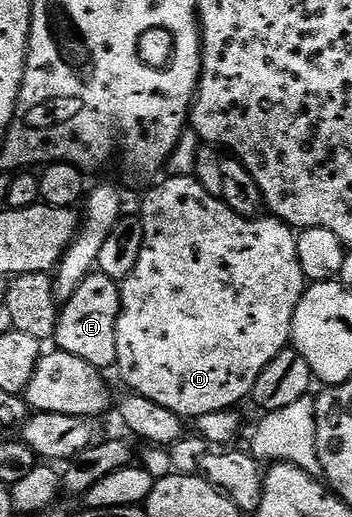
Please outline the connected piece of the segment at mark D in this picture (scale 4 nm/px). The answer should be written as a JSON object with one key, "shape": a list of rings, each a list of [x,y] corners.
{"shape":[[[167,176],[167,181],[159,180],[155,189],[146,193],[142,201],[142,226],[144,227],[144,247],[140,251],[140,259],[136,259],[136,267],[132,267],[132,275],[121,282],[122,310],[116,323],[116,373],[122,376],[131,394],[152,399],[152,403],[160,403],[160,407],[168,407],[177,417],[197,419],[212,411],[224,411],[241,406],[241,401],[251,396],[256,387],[256,379],[260,379],[260,371],[280,355],[282,349],[291,344],[292,319],[296,315],[296,307],[302,294],[308,288],[306,276],[302,273],[298,258],[298,239],[295,230],[284,221],[273,215],[265,215],[259,221],[249,221],[241,217],[223,198],[214,197],[198,182],[197,177]]]}

